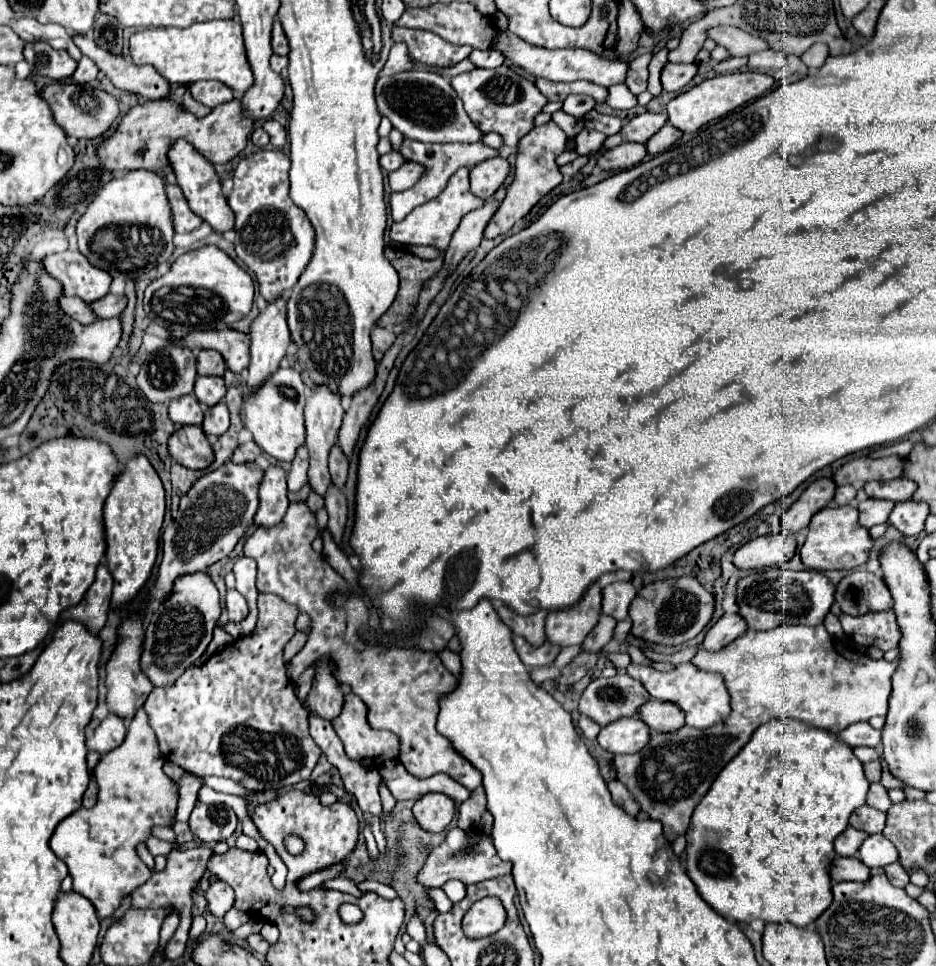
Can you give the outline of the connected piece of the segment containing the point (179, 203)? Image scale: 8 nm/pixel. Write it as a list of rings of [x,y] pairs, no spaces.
[[[166,182],[166,194],[172,208],[172,224],[176,232],[190,232],[202,224],[202,220],[198,220],[198,216],[194,216],[194,212],[188,208],[188,202],[178,184]]]

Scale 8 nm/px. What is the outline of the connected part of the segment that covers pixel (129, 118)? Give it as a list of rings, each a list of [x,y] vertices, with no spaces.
[[[172,98],[146,100],[144,104],[130,108],[130,112],[120,120],[116,132],[96,148],[96,154],[102,166],[114,174],[136,168],[160,172],[166,166],[170,166],[168,150],[176,140],[182,138],[188,144],[192,144],[196,152],[200,152],[208,162],[226,164],[244,150],[248,136],[252,134],[252,128],[254,122],[242,114],[240,98],[216,106],[206,118],[196,118],[192,112],[188,112],[182,104],[174,102]]]

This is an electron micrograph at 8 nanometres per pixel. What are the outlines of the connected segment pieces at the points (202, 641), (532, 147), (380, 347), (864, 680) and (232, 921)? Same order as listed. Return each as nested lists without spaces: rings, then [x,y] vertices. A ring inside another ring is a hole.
[[[196,572],[194,576],[182,576],[174,582],[174,596],[164,600],[156,612],[152,612],[144,652],[142,652],[142,672],[150,678],[154,686],[172,686],[186,668],[190,668],[208,648],[212,632],[220,618],[220,596],[208,574]]]
[[[552,120],[544,126],[536,126],[532,128],[520,142],[518,142],[518,154],[516,154],[516,172],[514,172],[514,180],[506,190],[506,198],[500,202],[496,214],[492,216],[492,220],[488,222],[484,236],[486,238],[496,238],[500,234],[506,234],[514,222],[518,222],[520,218],[524,218],[532,206],[544,196],[548,194],[552,188],[556,188],[562,182],[562,174],[558,170],[556,164],[556,156],[564,152],[566,148],[566,140],[568,136],[564,134],[564,130],[560,126],[556,126]]]
[[[376,326],[372,330],[372,348],[374,348],[374,360],[378,362],[382,358],[382,354],[392,346],[392,342],[396,340],[396,334],[388,328],[380,328]]]
[[[822,624],[778,626],[764,632],[748,630],[722,652],[700,648],[690,662],[700,670],[722,674],[732,706],[726,722],[708,730],[684,726],[672,734],[652,734],[642,752],[614,756],[618,780],[634,792],[640,808],[650,818],[664,824],[664,836],[670,842],[688,830],[696,804],[708,792],[718,772],[740,752],[758,726],[774,718],[784,718],[838,734],[854,722],[886,716],[888,698],[892,694],[892,674],[898,668],[898,660],[872,660],[870,656],[840,644],[840,640],[832,638]],[[648,756],[660,756],[660,780],[648,778],[644,766]]]
[[[232,908],[232,910],[228,910],[226,916],[224,916],[224,928],[232,932],[232,930],[240,928],[242,924],[246,924],[248,918],[250,918],[250,916],[246,916],[246,912],[238,912],[236,908]]]

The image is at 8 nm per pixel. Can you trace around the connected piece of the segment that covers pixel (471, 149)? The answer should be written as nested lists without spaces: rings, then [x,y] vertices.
[[[404,138],[400,154],[406,160],[412,160],[412,162],[418,162],[418,164],[426,166],[426,172],[424,172],[424,178],[414,188],[398,192],[398,194],[390,194],[390,216],[392,216],[394,222],[404,220],[404,216],[410,214],[418,204],[424,204],[432,196],[438,196],[438,192],[446,186],[450,174],[454,174],[458,168],[462,168],[462,166],[472,168],[472,166],[476,166],[482,160],[498,156],[498,151],[494,148],[488,148],[482,142],[474,142],[474,144],[462,144],[462,142],[454,142],[454,144],[426,144],[426,142],[416,142],[416,140]]]

